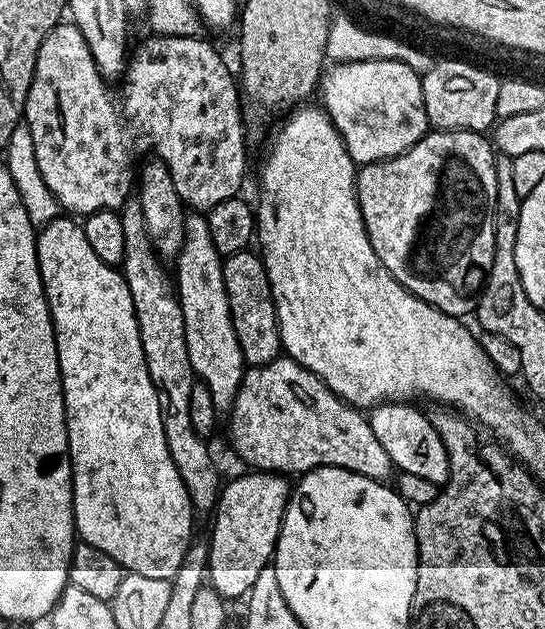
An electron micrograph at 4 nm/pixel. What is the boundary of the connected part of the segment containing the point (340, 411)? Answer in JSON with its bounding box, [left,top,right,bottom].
[227,356,395,483]

